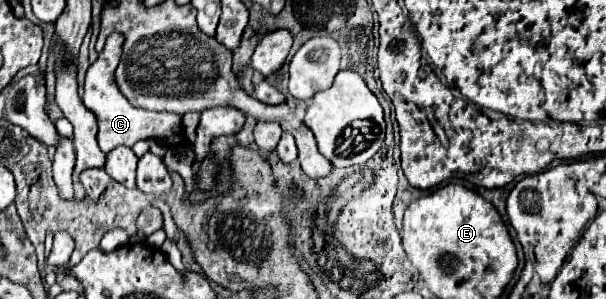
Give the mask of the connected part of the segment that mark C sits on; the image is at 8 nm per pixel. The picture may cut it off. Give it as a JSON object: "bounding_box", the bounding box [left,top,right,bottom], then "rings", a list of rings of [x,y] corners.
{"bounding_box":[83,33,189,153],"rings":[[[111,33],[107,37],[105,49],[99,53],[97,61],[89,65],[87,75],[85,75],[83,105],[97,117],[97,123],[99,123],[99,133],[97,133],[99,149],[103,153],[109,153],[111,149],[115,149],[119,145],[133,147],[141,139],[155,139],[155,141],[161,141],[163,145],[169,145],[169,147],[187,145],[189,141],[187,141],[187,137],[183,133],[183,119],[181,119],[181,115],[175,115],[175,113],[153,113],[153,111],[137,109],[117,89],[113,73],[115,73],[115,69],[119,65],[121,53],[123,53],[123,35]]]}

